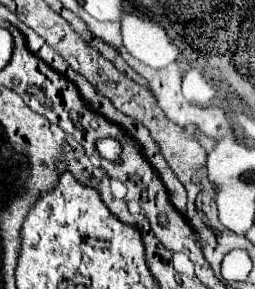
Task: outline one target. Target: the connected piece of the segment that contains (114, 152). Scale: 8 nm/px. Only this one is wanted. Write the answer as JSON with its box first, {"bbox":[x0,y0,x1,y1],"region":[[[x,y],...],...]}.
{"bbox":[96,137,122,163],"region":[[[106,137],[106,139],[100,139],[98,145],[96,145],[98,153],[112,161],[112,163],[120,163],[120,155],[122,155],[122,143],[118,139],[112,139],[112,137]]]}

